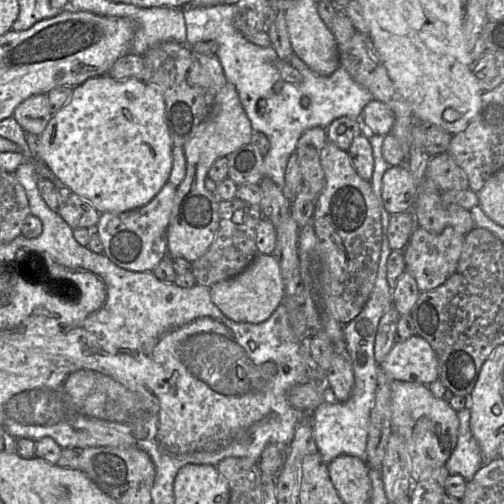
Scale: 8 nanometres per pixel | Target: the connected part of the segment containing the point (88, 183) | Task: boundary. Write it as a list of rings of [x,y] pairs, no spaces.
[[[106,74],[75,86],[68,102],[52,116],[38,138],[39,158],[52,170],[55,182],[90,202],[100,214],[123,213],[148,204],[172,171],[173,144],[163,92],[157,84],[137,78],[117,79]]]

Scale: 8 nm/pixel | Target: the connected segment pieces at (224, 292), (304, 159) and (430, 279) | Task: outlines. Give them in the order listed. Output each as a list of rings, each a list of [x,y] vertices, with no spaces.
[[[260,253],[242,273],[210,287],[211,300],[227,318],[235,322],[253,324],[266,321],[285,295],[284,279],[279,263],[273,255]]]
[[[310,128],[299,138],[295,152],[303,176],[303,185],[316,201],[326,185],[325,173],[321,165],[321,152],[327,141],[326,129]]]
[[[417,226],[403,250],[406,270],[415,278],[420,292],[432,290],[442,285],[456,271],[462,253],[465,235],[453,227],[446,227],[441,233],[433,234]]]

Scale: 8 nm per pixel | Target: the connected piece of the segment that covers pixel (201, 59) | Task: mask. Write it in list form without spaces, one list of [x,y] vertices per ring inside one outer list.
[[[198,42],[191,47],[191,53],[192,66],[188,75],[189,83],[217,94],[227,80],[215,54],[215,44]]]

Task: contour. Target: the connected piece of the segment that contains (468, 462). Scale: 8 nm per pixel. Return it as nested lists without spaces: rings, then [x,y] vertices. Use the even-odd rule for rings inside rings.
[[[466,396],[466,408],[458,411],[459,429],[456,447],[446,463],[450,475],[460,475],[467,482],[484,466],[479,444],[470,429],[471,399]]]

